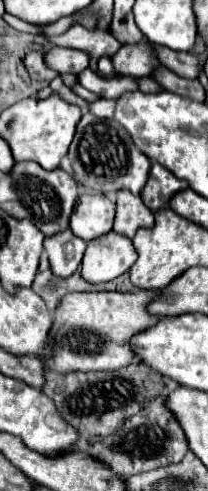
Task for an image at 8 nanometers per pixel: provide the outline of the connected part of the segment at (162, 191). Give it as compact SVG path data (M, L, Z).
M153 163L149 179L147 179L147 185L141 191L141 199L143 199L143 203L151 211L157 211L161 207L167 207L167 203L171 201L171 197L177 191L183 191L187 187L189 187L187 181L177 179L169 169L165 169L159 163Z

